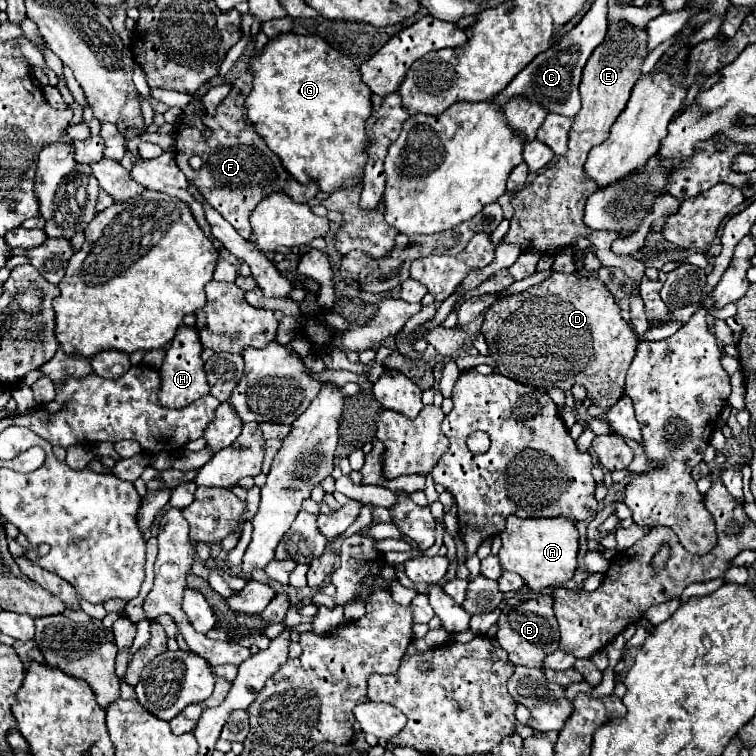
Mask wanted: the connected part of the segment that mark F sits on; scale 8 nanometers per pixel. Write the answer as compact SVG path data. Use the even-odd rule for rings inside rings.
M246 72L232 84L230 94L218 104L216 118L204 118L204 126L212 130L212 136L206 138L200 130L176 124L176 164L186 174L186 178L200 190L204 200L228 220L242 238L250 238L250 212L254 206L268 196L270 192L286 192L294 202L308 202L318 194L316 184L300 184L296 182L282 166L278 156L266 146L266 142L252 130L244 116L244 102L252 90L252 74ZM192 156L202 158L202 166L192 170L188 160Z

